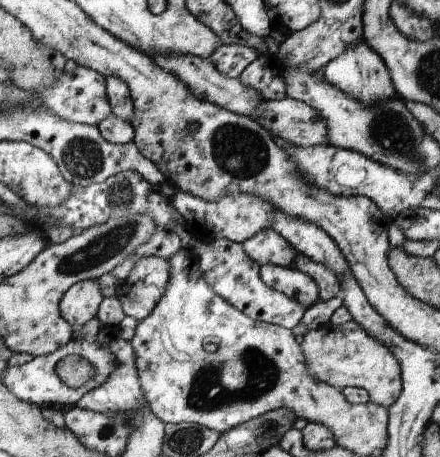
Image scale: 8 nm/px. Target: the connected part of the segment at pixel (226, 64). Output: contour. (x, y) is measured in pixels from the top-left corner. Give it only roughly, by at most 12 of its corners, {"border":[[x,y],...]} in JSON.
{"border":[[221,45],[208,60],[230,78],[257,57],[249,46]]}

